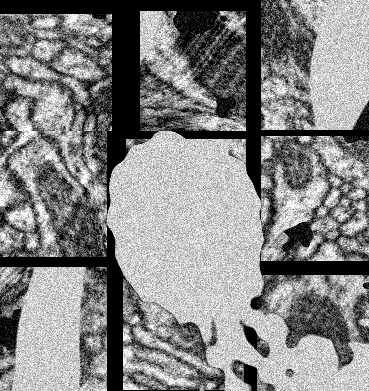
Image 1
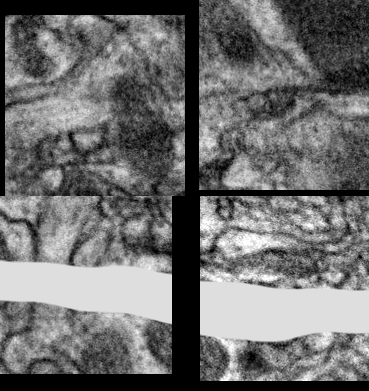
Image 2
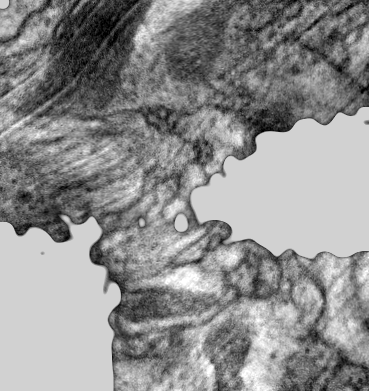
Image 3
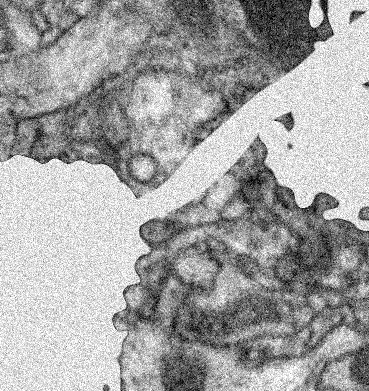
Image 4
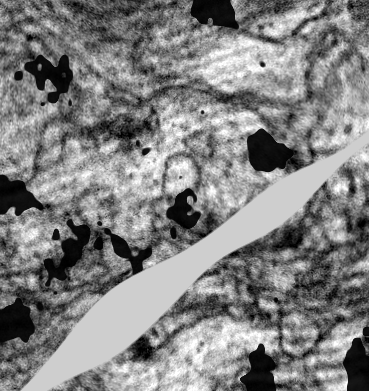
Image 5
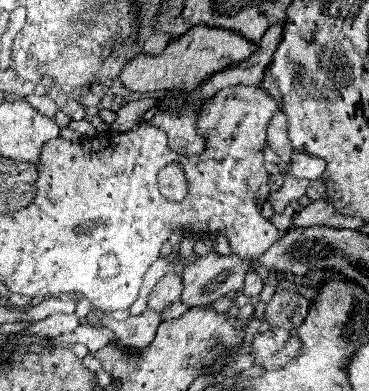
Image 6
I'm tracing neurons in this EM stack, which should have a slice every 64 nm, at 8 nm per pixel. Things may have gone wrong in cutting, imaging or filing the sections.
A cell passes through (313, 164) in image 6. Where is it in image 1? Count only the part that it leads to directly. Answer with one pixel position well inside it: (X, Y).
(24, 220)

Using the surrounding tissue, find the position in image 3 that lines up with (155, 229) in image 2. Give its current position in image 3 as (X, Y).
(253, 270)

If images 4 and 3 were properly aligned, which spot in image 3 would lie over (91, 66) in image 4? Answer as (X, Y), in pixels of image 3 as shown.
(288, 102)

